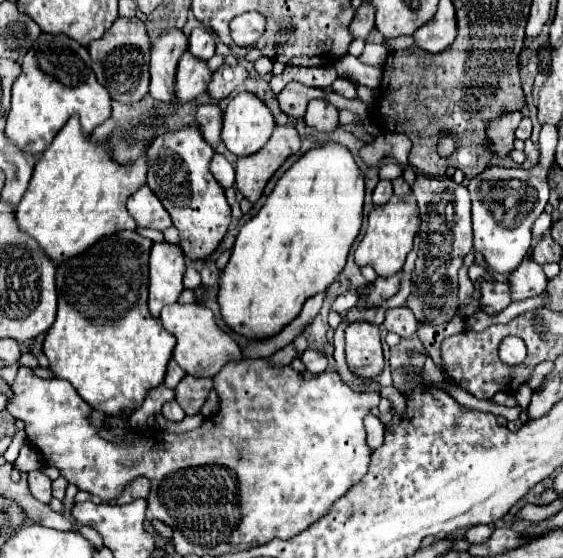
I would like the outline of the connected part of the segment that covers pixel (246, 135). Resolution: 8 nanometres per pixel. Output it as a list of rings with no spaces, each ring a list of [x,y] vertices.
[[[252,92],[230,98],[224,112],[222,140],[234,156],[258,152],[272,136],[276,122],[270,108]]]

